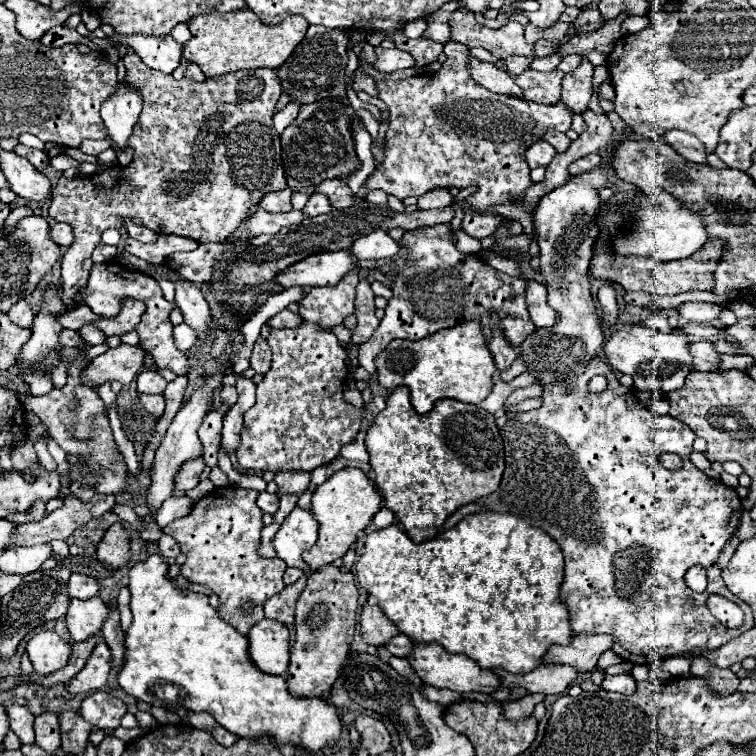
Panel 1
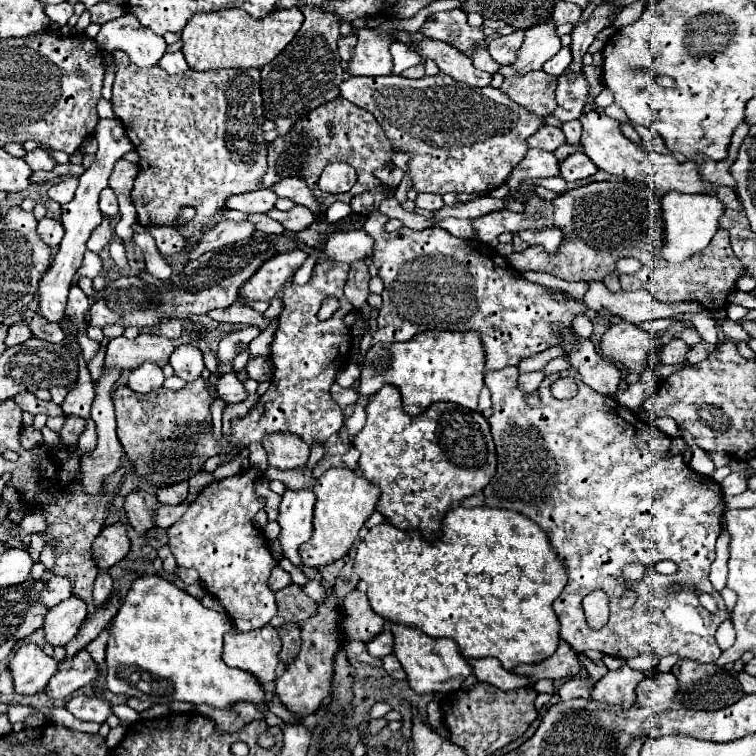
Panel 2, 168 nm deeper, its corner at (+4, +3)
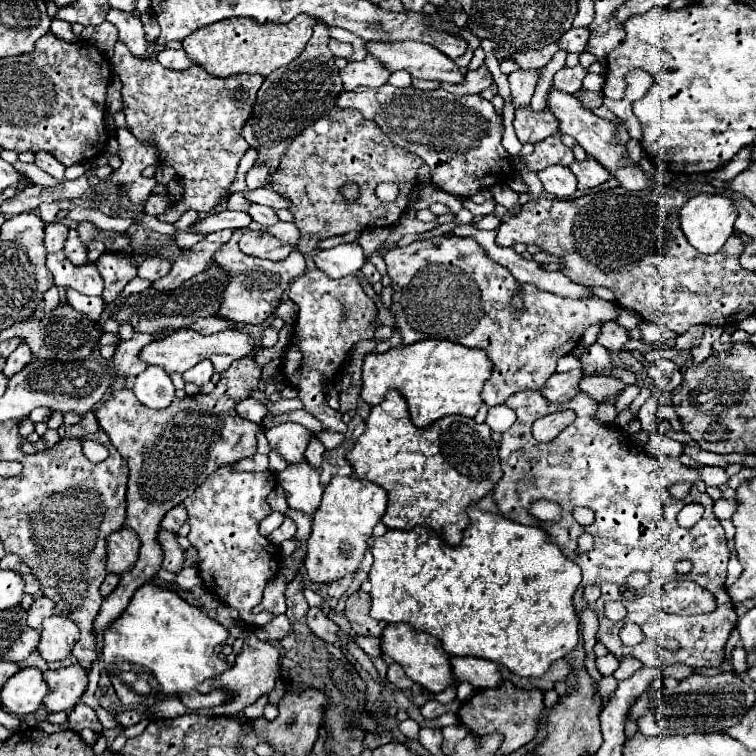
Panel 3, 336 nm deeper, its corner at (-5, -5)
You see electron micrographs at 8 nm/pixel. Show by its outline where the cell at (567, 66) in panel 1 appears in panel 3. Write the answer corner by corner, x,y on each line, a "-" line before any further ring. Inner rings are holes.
577,65
577,67
563,67
555,73
553,77
553,87
565,93
575,93
581,89
581,81
587,75
587,69

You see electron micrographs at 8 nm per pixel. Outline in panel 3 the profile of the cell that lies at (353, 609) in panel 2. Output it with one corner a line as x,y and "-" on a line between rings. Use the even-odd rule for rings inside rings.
355,591
353,595
349,595
347,605
345,605
345,617
351,623
351,629
355,635
367,635
367,637
381,637
383,629
385,629
385,621
375,621
369,615
369,607
371,607
371,597
369,593

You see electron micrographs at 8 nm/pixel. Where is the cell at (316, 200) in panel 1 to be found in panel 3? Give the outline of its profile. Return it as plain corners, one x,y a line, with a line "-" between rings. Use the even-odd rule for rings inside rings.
251,205
247,213
253,217
253,221
257,221
261,225
275,225
275,223
279,223
279,217
277,217
275,209
271,209
267,205

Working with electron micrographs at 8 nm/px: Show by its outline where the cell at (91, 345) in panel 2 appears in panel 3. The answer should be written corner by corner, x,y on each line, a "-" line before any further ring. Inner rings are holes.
67,289
67,301
77,313
87,315
93,323
103,313
103,299
101,297
87,297
87,295
81,295
81,293
73,291
73,289

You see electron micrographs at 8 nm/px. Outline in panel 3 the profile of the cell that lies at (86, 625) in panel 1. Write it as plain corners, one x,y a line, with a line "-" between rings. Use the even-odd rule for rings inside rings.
53,615
43,621
41,629
41,643
39,653
45,661
61,661
71,655
73,645
81,631
77,629
75,621
69,621
65,615

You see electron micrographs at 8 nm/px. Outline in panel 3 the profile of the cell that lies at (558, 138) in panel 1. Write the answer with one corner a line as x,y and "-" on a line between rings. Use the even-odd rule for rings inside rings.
551,135
545,141
535,143
535,151
525,157
527,165
535,171
541,171
549,165
571,165
575,161
573,151
561,143
561,135

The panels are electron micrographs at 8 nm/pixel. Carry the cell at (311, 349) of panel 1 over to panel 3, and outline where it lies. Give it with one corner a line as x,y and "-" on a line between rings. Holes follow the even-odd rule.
319,269
297,277
289,289
289,299
299,307
299,311
293,341
283,355
283,375
287,383
297,389
297,399
303,403
303,409
321,421
323,431
345,433
347,423
341,419
341,413
327,405
325,381
333,381
335,373
343,369
343,363
347,361
353,345
363,339
373,339
377,307
365,295
355,275
331,279
-
343,307
349,311
347,319
343,319

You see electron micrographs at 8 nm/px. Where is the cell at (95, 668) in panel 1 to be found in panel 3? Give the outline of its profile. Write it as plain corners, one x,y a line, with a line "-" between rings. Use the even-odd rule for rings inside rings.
77,663
57,671
45,671
43,677
49,685
49,695
43,699
43,705
51,713
71,711
73,705
77,705
77,701
85,693
89,681
89,673

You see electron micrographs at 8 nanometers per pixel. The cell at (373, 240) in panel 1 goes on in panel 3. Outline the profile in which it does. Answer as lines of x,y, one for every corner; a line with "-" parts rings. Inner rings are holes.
341,243
333,249
319,251
313,261
329,277
339,279
357,273
361,265
365,265
365,253
359,243

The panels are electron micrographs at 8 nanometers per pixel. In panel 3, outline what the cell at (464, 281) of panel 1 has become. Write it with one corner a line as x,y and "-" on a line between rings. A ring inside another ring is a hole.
439,237
439,243
433,241
433,239
425,239
425,241
413,241
411,245
407,247
393,247
387,251
385,255
385,263
387,263
387,273
389,277
393,279
393,307
391,307
391,313
397,321
397,331
401,335
401,345
411,345
411,343
417,343
417,341
423,341
423,339
447,339
447,341
457,341
465,347
475,347
475,349
485,349
493,361
493,373
491,377
485,381
483,385
483,401
487,405
499,405
503,403
509,395
517,393
517,391
523,391
523,389
541,389
545,385
545,381
555,373
555,365
557,365
557,359
571,353
575,349
575,343
579,345
581,341
581,335
583,331
593,325
593,323
599,323
599,321
613,321
617,317
615,313
615,305
611,301
603,301
599,297
593,297
593,299
569,299
569,297
559,297
559,295
553,295
553,293
547,293
547,291
541,291
537,289
535,285
529,285
529,283
519,283
515,281
515,277
509,273
509,269
505,269
503,265
495,263
489,259
489,255
483,251
483,247
469,239
469,237
-
515,295
521,295
523,299
523,309
517,311
513,307
513,297

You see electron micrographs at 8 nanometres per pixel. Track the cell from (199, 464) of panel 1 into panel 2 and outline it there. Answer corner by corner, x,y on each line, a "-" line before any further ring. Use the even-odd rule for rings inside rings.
186,481
156,491
158,503
162,503
162,505
178,505
186,499
186,495
188,495
188,483

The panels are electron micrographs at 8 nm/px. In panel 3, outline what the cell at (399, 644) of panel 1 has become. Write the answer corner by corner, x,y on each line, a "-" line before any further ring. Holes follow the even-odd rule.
355,637
357,645
369,655
369,657
383,657
381,653
381,641
377,637

